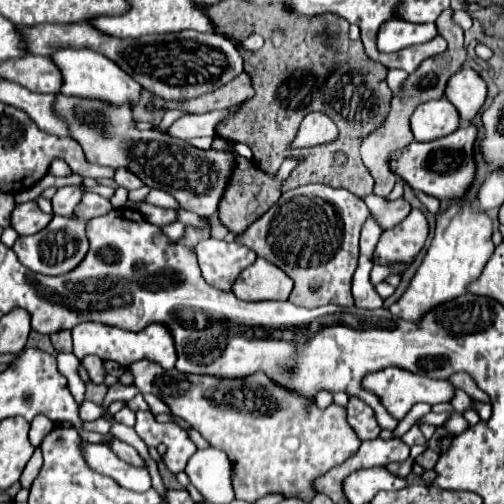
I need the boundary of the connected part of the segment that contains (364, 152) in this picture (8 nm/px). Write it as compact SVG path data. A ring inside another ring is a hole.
M451 7L445 9L445 11L437 17L435 25L437 25L439 35L443 35L443 37L447 39L447 43L449 43L447 51L441 53L441 55L435 55L435 57L425 59L425 61L421 63L421 67L417 67L417 71L413 71L413 73L405 79L403 87L391 97L391 111L389 111L389 115L385 117L385 123L383 123L377 131L373 131L373 133L369 133L365 139L361 139L361 161L363 161L363 165L369 169L369 173L373 175L373 179L375 179L373 193L379 195L379 197L387 197L387 195L393 191L395 183L397 183L397 177L391 173L391 169L389 169L389 165L387 165L387 159L389 159L389 155L391 155L397 147L405 147L407 143L413 141L413 133L411 133L411 127L409 127L409 117L411 117L411 113L415 111L417 105L421 105L421 103L425 103L425 101L441 99L443 93L445 93L447 81L451 79L453 73L457 73L457 71L461 69L461 65L463 65L465 59L467 59L467 51L465 51L465 45L463 45L463 29L453 21L453 9L451 9Z

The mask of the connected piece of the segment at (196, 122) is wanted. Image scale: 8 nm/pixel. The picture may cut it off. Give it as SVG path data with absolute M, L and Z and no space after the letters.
M227 109L203 113L203 115L185 115L169 127L169 135L185 139L185 141L189 141L193 137L213 137L215 125L223 119L225 113L227 113Z

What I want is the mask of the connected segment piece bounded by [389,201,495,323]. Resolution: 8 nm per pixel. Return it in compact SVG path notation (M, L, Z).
M455 201L451 203L443 213L437 215L437 227L435 237L431 241L431 247L417 269L409 289L403 293L399 301L395 301L389 311L393 315L399 315L407 321L417 323L425 311L431 307L437 307L439 303L451 301L463 293L467 293L467 285L481 275L485 263L493 255L493 241L491 241L491 221L485 211L479 209L473 201Z

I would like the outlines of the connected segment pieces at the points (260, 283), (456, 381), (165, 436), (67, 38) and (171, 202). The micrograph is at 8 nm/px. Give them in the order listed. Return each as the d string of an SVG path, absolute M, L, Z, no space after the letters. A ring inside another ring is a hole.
M257 257L239 279L233 283L233 293L243 301L265 301L265 299L289 299L293 279L285 275L277 265Z
M455 373L455 375L451 375L449 381L451 381L457 389L463 389L471 399L481 401L481 403L489 403L489 397L485 395L485 391L481 391L481 389L477 387L477 383L475 383L467 373Z
M149 411L137 413L135 431L147 443L147 447L157 447L159 443L163 443L167 447L167 451L161 459L171 473L183 471L187 465L187 459L197 451L197 447L187 437L187 433L181 427L177 427L175 423L153 425L153 415Z
M77 23L77 27L17 27L25 39L29 39L29 53L33 55L53 55L57 49L83 49L91 47L95 51L101 51L105 57L115 61L125 73L129 73L141 87L149 89L151 93L167 99L167 101L183 101L183 99L195 99L203 93L215 91L217 87L229 83L243 71L243 59L239 51L221 35L213 33L199 33L199 31L181 31L181 33L165 33L165 35L145 35L137 39L115 39L109 37L97 29L93 29L89 23Z
M153 189L147 197L147 203L151 203L151 205L169 205L173 209L181 209L177 199L173 199L167 191L161 191L161 189Z

